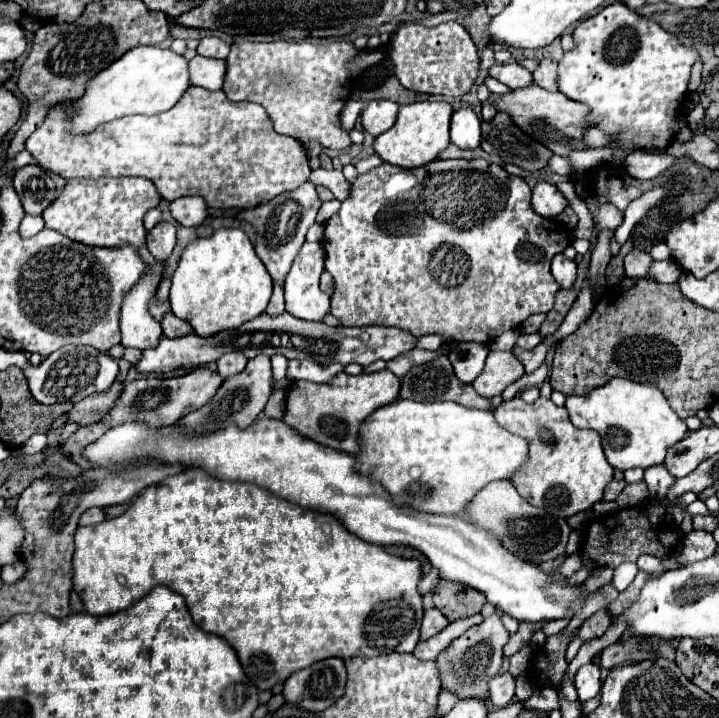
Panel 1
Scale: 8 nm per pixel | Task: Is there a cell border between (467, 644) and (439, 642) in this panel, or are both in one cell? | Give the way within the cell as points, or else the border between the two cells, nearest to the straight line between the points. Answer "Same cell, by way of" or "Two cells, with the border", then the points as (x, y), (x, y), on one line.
Two cells, with the border (435, 661), (440, 651), (443, 651), (455, 638), (462, 636), (469, 628), (479, 625), (484, 620), (484, 617)

